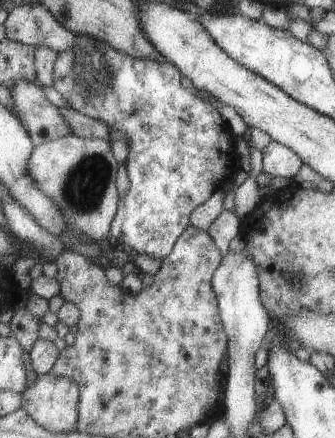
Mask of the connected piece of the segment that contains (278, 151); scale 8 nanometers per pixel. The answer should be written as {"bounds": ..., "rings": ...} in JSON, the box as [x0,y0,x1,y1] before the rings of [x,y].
{"bounds":[264,140,304,179],"rings":[[[276,140],[264,150],[264,171],[273,177],[294,179],[304,164],[304,160],[292,148]]]}

